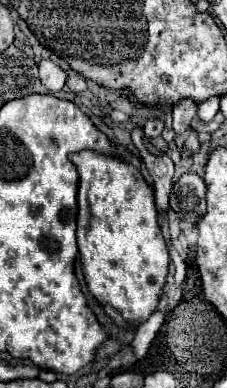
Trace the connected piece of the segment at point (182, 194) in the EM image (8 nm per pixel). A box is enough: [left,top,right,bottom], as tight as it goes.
[170,173,206,225]

